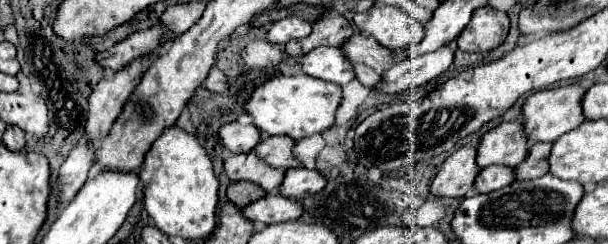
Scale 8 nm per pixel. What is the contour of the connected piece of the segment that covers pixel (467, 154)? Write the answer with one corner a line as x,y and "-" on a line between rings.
463,147
445,159
435,179
431,181
429,191
433,197
463,199
479,171
481,169
475,163
475,147

